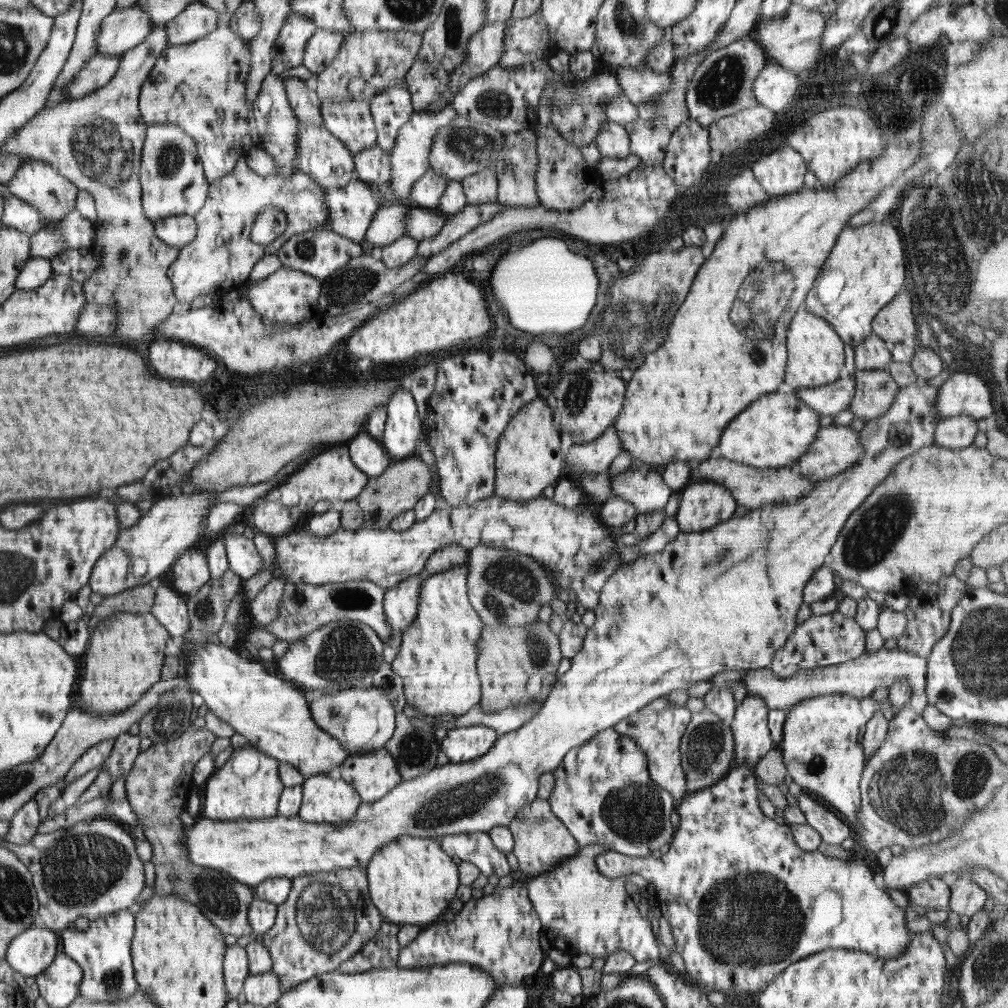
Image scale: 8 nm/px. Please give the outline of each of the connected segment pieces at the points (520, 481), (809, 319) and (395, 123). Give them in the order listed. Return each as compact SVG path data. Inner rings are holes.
M541 398L526 404L507 425L496 446L494 494L512 502L530 502L542 496L544 488L556 484L562 474L561 430L557 417Z
M805 307L796 311L787 330L787 364L784 389L800 391L836 381L845 374L846 346L830 324L808 312Z
M397 82L385 92L375 94L369 101L369 107L377 130L376 146L390 152L398 131L414 112L406 83Z

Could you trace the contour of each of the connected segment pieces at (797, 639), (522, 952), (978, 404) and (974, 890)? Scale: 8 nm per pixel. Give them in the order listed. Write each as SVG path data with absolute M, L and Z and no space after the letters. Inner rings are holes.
M836 610L824 615L812 615L797 625L784 647L774 655L770 668L780 678L788 678L795 672L856 660L867 653L865 630L853 618Z
M514 881L507 888L494 888L494 892L482 898L471 898L463 906L462 914L455 917L452 922L444 922L443 919L423 927L417 937L404 948L400 948L397 967L402 969L418 969L434 965L471 964L479 966L492 974L496 986L521 985L525 978L532 976L541 969L542 962L546 958L546 952L540 947L541 923L534 911L531 900L528 897L527 884Z
M954 374L938 390L938 415L941 419L965 415L991 421L994 417L992 393L986 380L976 374Z
M958 878L950 884L949 908L958 915L974 917L986 904L987 893L968 878Z

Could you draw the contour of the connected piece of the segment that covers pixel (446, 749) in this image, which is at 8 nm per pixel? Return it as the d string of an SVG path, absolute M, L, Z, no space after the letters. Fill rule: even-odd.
M484 725L454 728L440 741L441 750L450 763L468 763L486 754L499 736L492 727Z

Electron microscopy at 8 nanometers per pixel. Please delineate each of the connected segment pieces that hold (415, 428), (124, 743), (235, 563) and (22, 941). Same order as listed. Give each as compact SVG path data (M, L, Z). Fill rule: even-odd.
M398 388L386 404L387 419L381 446L394 458L401 460L417 449L422 432L421 411L408 388Z
M129 732L116 737L108 758L102 763L104 772L110 774L112 780L116 781L133 770L135 761L140 752L140 737L142 735L131 735Z
M234 523L227 528L222 540L225 544L229 569L233 570L244 581L256 576L263 570L263 558L257 551L253 539L242 534L234 534Z
M43 926L30 927L9 942L5 959L23 977L38 977L56 960L58 936Z

